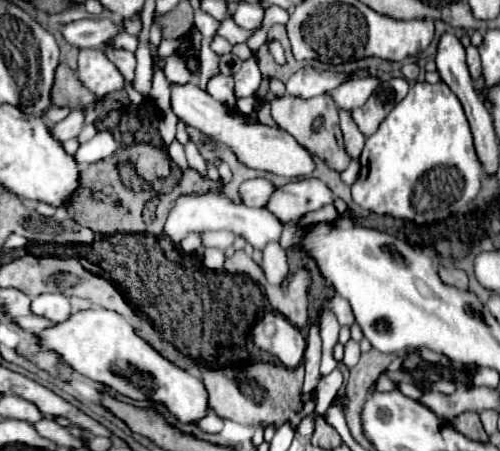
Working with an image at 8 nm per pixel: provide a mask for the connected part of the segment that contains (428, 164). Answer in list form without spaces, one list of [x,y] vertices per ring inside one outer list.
[[[415,82],[409,88],[407,96],[385,116],[377,132],[365,140],[365,148],[359,162],[361,174],[351,186],[351,196],[355,204],[369,212],[387,214],[415,224],[439,222],[455,212],[465,210],[467,204],[477,196],[483,176],[483,168],[475,156],[473,136],[463,106],[459,104],[459,98],[443,82]]]

